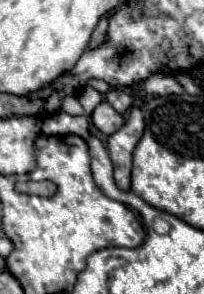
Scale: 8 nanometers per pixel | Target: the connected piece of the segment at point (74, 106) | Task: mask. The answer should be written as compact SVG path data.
M67 95L67 97L63 97L63 101L61 101L61 109L63 109L65 113L69 113L69 115L79 115L79 113L83 113L83 107L81 107L81 103L77 101L75 95Z

